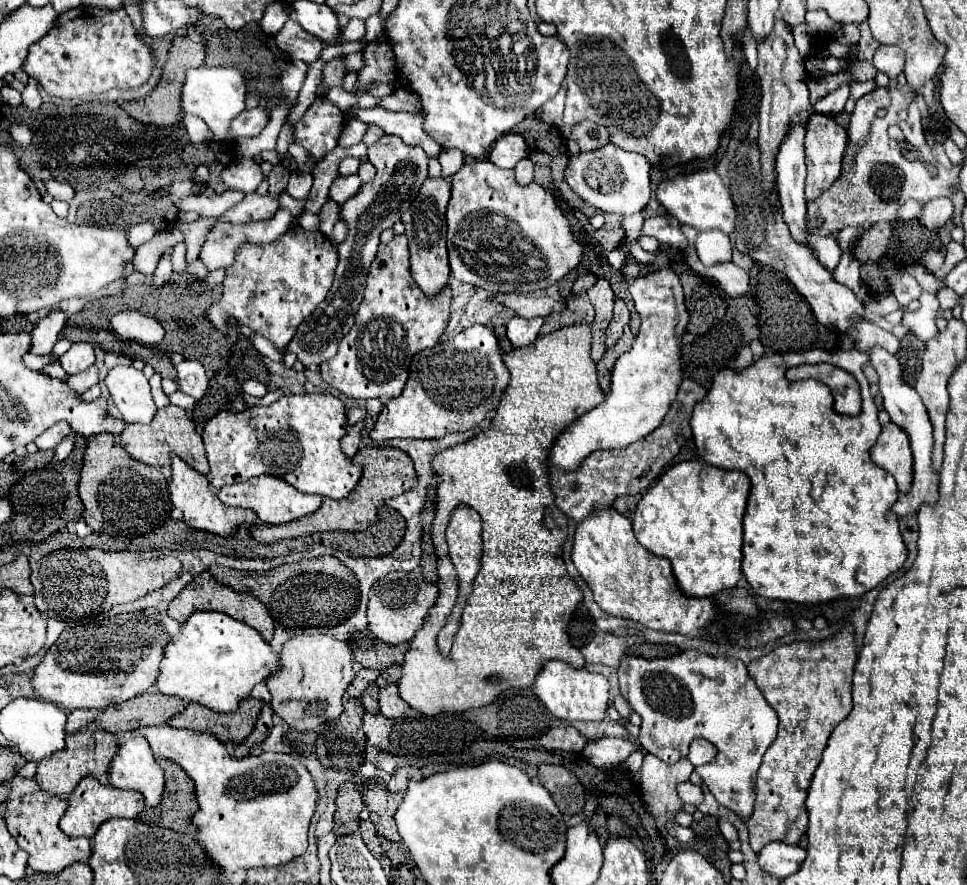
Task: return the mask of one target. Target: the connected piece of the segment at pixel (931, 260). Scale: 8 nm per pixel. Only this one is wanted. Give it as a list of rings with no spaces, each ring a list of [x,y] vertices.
[[[928,250],[924,256],[922,256],[922,266],[926,266],[928,272],[936,272],[942,264],[944,264],[944,254],[940,250]]]

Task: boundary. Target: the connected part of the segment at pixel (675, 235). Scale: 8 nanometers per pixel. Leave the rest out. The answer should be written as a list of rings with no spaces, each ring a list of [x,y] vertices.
[[[654,216],[654,218],[646,218],[640,230],[640,236],[652,236],[658,242],[666,242],[670,246],[676,248],[686,248],[686,238],[680,230],[680,224],[676,218],[672,216]]]

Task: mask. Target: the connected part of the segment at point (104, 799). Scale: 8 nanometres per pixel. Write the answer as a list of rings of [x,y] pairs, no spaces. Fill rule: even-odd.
[[[82,778],[76,790],[68,796],[68,810],[60,820],[60,830],[70,836],[86,836],[92,838],[98,826],[110,818],[138,818],[144,810],[144,798],[136,790],[118,790],[112,786],[100,784],[96,778]]]

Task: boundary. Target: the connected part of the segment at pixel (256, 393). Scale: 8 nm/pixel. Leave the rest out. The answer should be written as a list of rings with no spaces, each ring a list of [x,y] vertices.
[[[246,380],[246,382],[242,384],[242,392],[248,394],[248,396],[254,396],[254,398],[262,398],[268,390],[266,390],[266,386],[264,386],[262,382],[258,382],[258,380]]]

